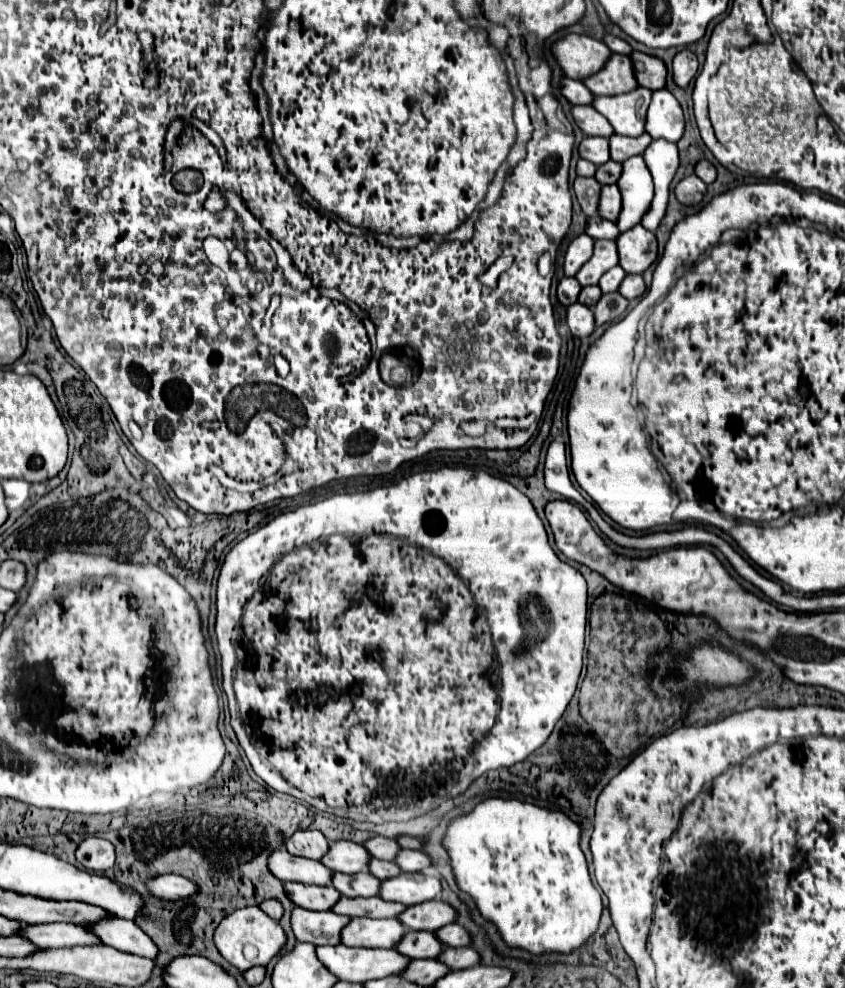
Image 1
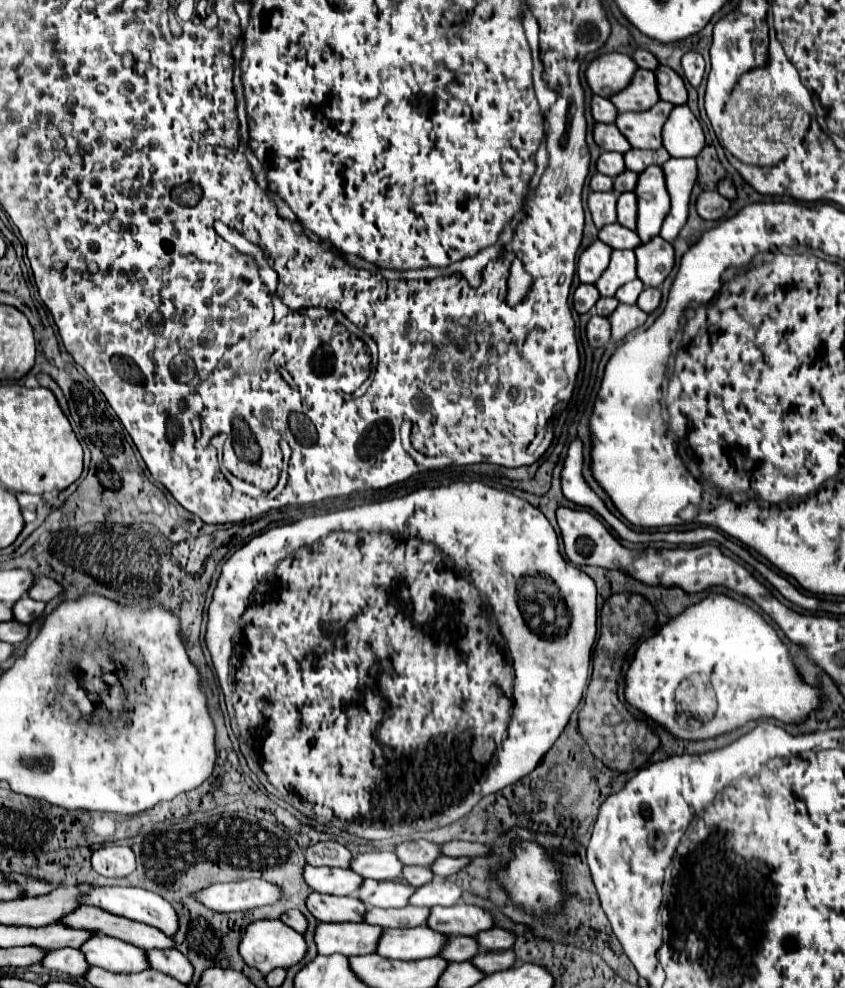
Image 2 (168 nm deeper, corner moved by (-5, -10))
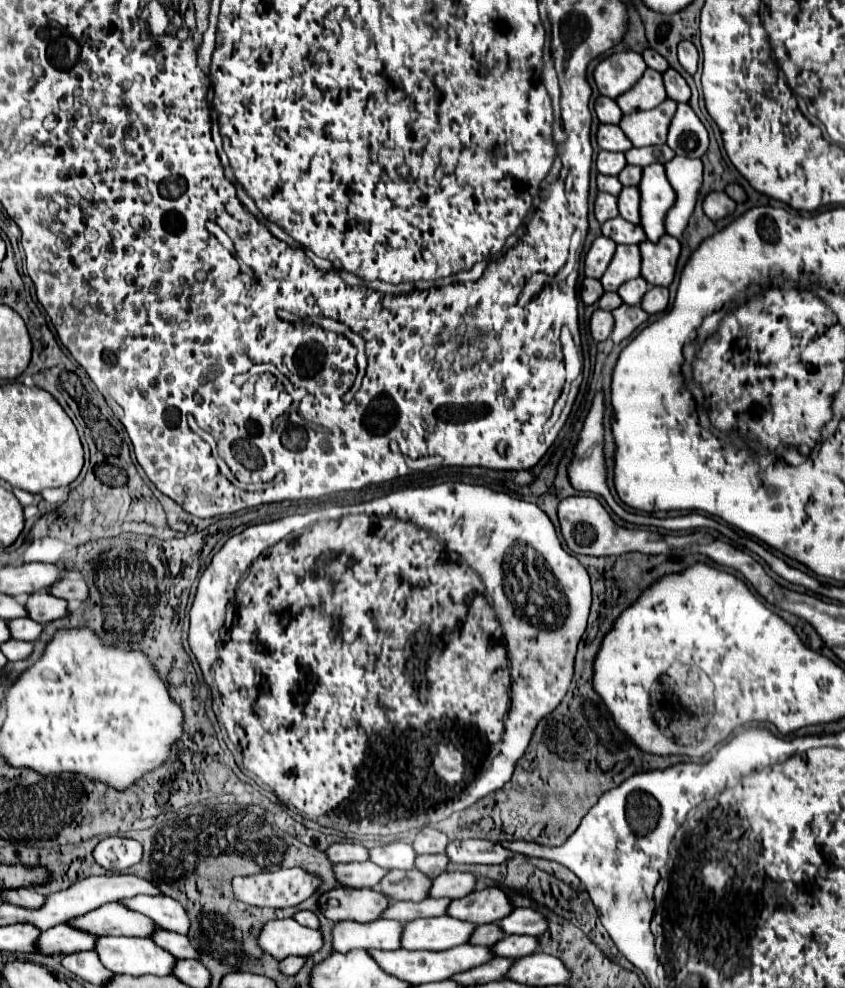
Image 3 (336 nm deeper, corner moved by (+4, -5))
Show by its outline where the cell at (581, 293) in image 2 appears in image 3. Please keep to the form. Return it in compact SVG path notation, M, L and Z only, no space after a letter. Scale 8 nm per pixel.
M586 277L584 279L584 283L582 283L582 301L586 303L586 305L592 305L592 303L596 303L602 295L604 295L604 289L602 289L602 283L598 281L598 279L590 279L590 277Z

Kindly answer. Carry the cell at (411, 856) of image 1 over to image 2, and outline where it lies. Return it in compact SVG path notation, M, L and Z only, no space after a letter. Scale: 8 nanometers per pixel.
M439 856L439 860L435 860L435 864L431 864L431 872L435 872L435 876L447 878L451 874L455 874L457 870L461 870L467 864L469 858L447 858L447 856Z

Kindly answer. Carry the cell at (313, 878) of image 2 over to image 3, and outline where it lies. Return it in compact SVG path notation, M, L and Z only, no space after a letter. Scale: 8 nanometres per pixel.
M338 863L334 865L336 877L346 887L378 887L378 883L388 875L388 869L376 863Z

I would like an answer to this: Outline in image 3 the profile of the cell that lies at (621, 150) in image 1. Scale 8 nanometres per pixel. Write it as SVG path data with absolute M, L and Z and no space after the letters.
M662 145L662 147L642 147L642 149L632 147L630 151L626 151L626 161L630 165L648 167L652 163L668 163L674 155L676 153L668 145Z

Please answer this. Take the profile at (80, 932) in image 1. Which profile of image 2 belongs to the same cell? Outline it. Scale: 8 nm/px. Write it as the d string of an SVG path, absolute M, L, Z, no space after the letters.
M93 936L79 950L91 966L101 966L109 972L141 972L149 964L145 960L145 950L111 936Z

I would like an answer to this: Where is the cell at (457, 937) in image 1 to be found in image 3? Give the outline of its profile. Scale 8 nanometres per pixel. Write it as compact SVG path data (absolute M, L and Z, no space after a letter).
M518 907L508 917L498 921L498 925L506 935L542 935L548 927L544 913L534 907Z

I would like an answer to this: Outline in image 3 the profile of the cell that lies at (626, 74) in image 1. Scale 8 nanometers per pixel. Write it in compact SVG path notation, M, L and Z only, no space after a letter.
M646 69L640 83L636 83L636 87L632 87L622 97L618 97L616 103L628 115L632 111L654 109L666 99L668 95L666 95L666 87L662 87L662 73L654 69Z

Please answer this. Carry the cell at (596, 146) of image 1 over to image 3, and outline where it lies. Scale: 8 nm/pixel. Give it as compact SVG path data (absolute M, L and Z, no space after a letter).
M600 151L598 159L596 159L596 167L602 175L618 175L624 167L626 167L626 159L624 153L608 153L608 151Z

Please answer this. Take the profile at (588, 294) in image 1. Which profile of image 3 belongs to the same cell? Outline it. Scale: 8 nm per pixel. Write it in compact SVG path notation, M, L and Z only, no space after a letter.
M604 293L598 301L598 307L604 309L604 311L614 311L620 305L622 305L622 299L616 293Z

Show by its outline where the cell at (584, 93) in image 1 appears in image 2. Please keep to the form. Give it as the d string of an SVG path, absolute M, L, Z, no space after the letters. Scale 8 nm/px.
M593 96L591 98L591 114L593 114L595 122L615 122L617 108L607 98Z

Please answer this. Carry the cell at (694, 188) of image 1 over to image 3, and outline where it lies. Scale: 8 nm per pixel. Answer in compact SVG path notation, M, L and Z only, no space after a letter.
M718 191L708 193L708 197L704 199L704 213L714 221L724 219L730 213L730 197Z

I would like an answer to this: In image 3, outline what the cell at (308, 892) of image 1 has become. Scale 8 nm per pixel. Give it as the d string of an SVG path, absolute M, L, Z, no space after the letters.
M338 887L320 897L320 911L336 921L358 921L370 923L380 919L382 911L390 907L390 899L376 889L354 889Z

